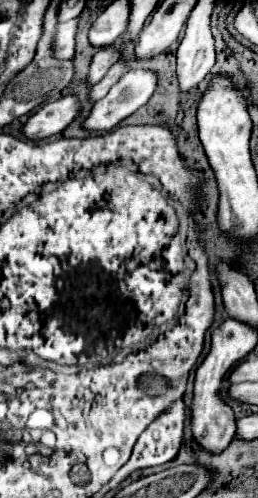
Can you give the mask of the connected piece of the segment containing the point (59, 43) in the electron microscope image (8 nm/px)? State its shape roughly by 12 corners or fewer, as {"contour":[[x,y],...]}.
{"contour":[[78,19],[60,23],[52,37],[58,59],[74,55]]}

